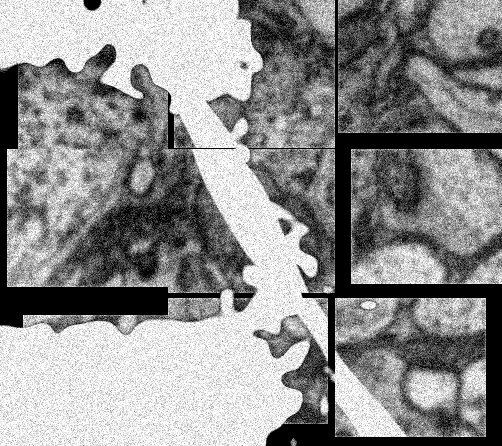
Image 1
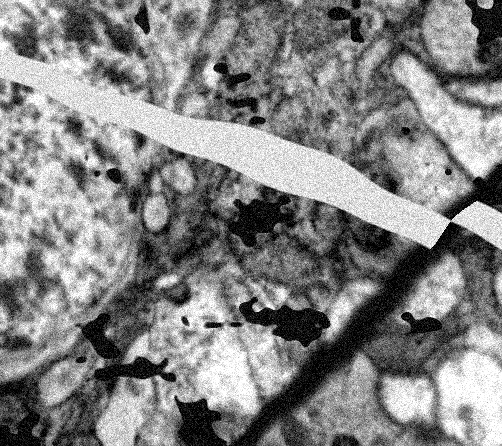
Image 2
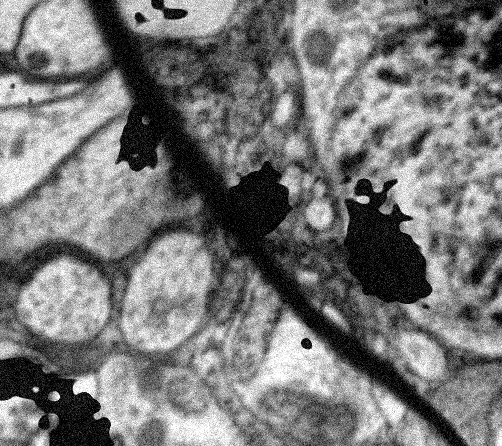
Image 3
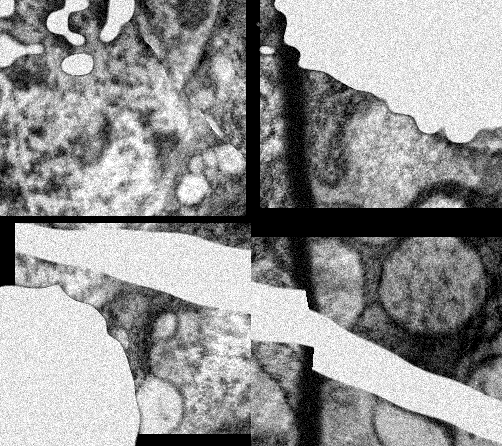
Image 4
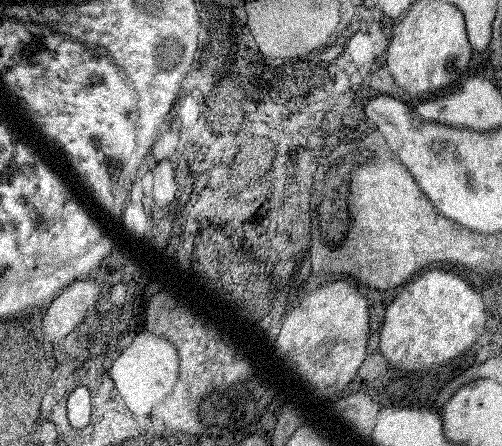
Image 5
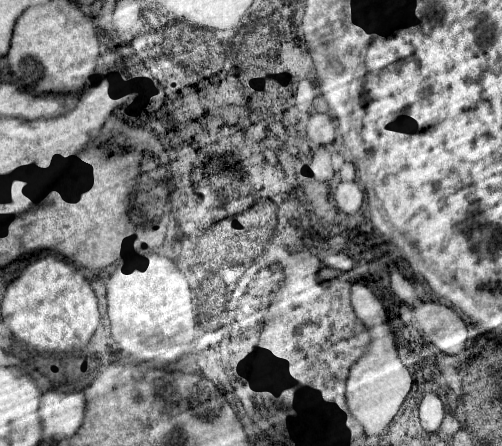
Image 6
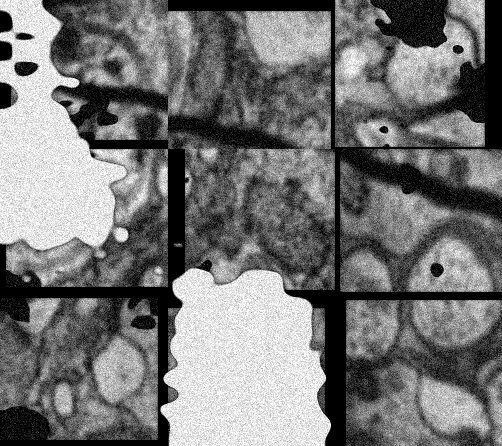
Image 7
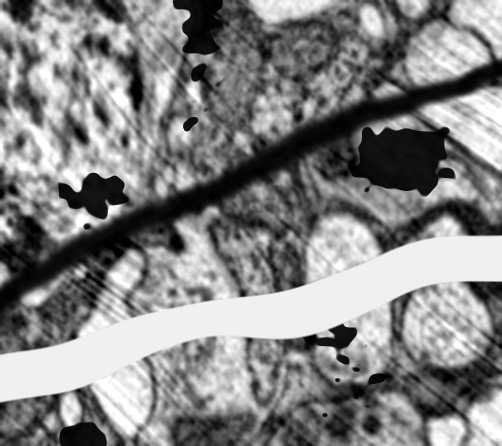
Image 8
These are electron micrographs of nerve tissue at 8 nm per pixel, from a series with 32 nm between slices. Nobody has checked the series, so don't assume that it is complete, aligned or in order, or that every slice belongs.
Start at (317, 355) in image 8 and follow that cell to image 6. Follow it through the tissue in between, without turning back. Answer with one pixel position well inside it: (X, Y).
(152, 315)

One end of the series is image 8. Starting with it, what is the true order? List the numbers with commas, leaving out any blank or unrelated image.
8, 6, 2, 1, 3, 5, 4, 7

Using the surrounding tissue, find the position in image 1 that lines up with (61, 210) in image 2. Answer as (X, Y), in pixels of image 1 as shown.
(54, 153)

